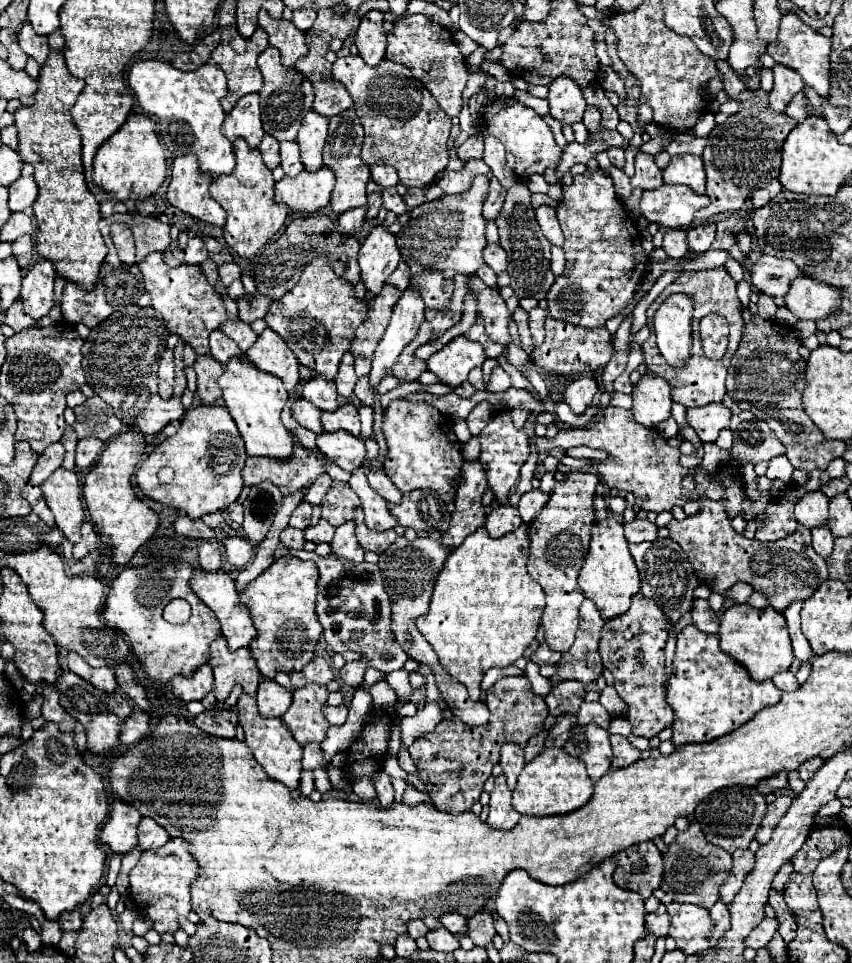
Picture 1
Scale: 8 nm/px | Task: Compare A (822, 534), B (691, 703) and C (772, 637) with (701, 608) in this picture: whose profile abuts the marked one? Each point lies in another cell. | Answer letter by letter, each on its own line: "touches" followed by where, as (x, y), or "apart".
A: apart
B: touches (703, 631)
C: touches (719, 623)

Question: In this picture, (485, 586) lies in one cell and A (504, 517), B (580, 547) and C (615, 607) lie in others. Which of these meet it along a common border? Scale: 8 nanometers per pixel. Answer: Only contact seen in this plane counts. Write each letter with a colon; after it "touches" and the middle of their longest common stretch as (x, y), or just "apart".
A: touches (504, 534)
B: touches (532, 576)
C: apart

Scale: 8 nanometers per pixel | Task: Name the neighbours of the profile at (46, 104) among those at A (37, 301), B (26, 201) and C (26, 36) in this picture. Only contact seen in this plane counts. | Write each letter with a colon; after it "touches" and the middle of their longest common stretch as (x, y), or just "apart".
A: touches (51, 262)
B: touches (37, 192)
C: touches (47, 58)

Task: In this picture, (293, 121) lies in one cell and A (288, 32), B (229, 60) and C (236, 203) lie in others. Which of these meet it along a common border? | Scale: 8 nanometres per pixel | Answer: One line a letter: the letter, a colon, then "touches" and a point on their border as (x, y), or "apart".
A: touches (279, 57)
B: touches (259, 70)
C: apart

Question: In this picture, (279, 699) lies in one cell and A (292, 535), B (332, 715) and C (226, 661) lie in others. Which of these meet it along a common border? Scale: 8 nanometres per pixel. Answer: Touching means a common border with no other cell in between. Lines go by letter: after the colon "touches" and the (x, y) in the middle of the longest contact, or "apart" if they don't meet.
A: apart
B: apart
C: touches (257, 686)

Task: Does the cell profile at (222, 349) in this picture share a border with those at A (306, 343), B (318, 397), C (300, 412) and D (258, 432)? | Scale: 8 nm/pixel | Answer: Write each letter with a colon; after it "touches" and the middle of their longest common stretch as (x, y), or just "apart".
A: apart
B: apart
C: apart
D: touches (232, 359)

